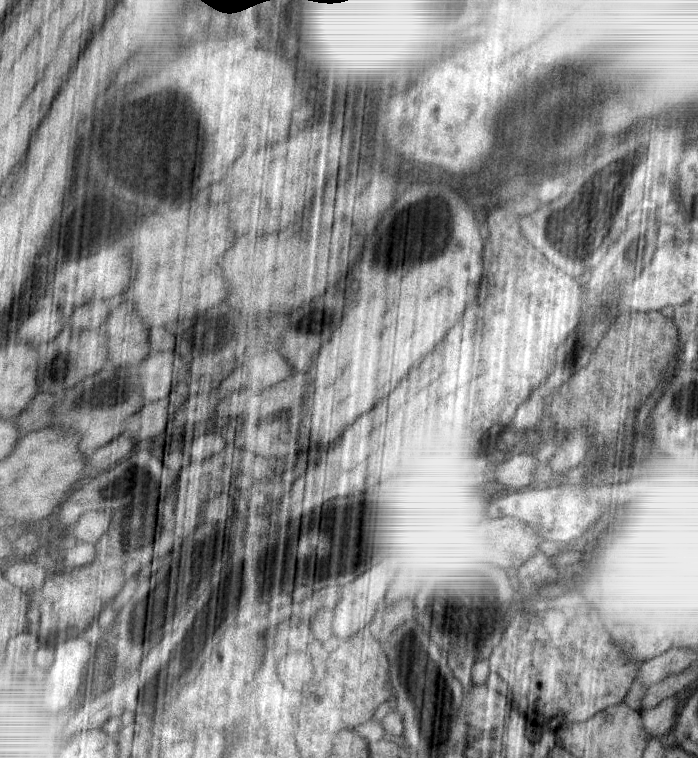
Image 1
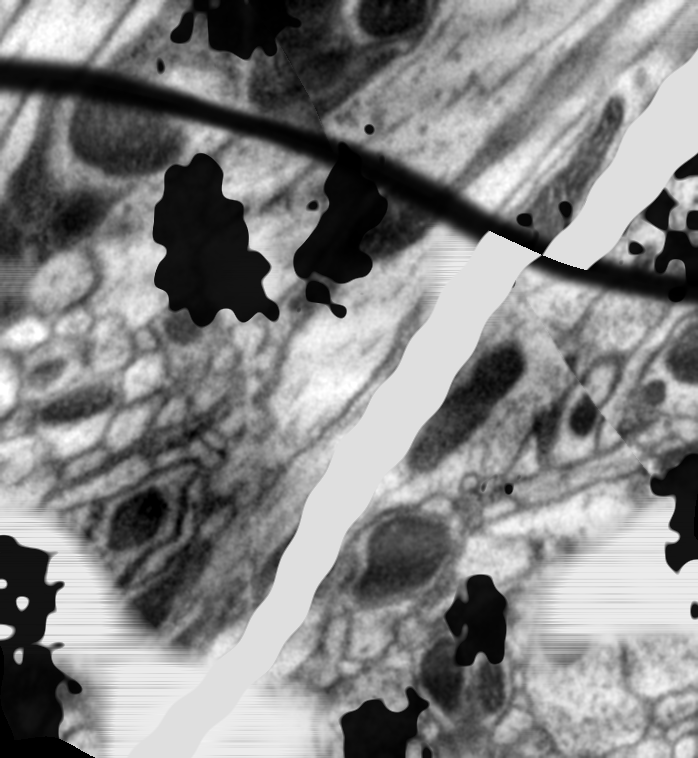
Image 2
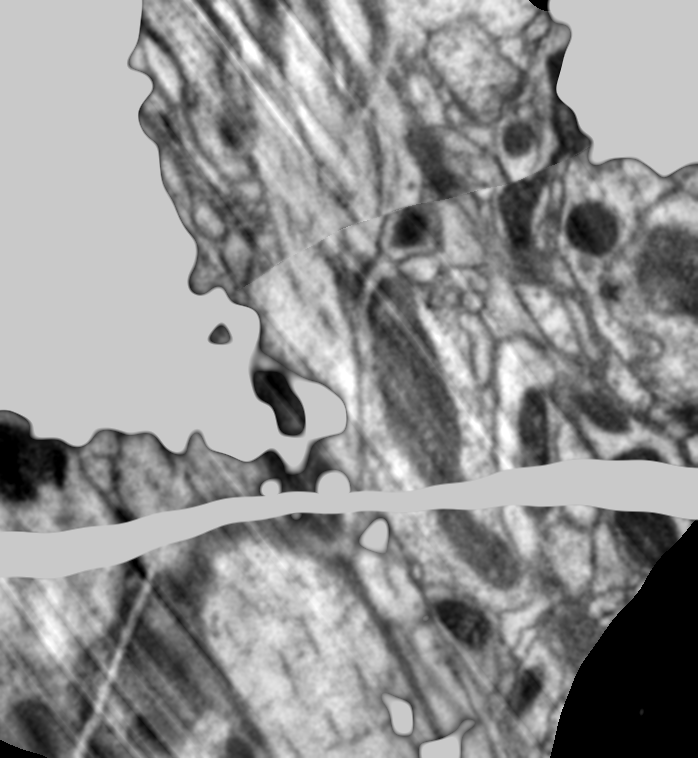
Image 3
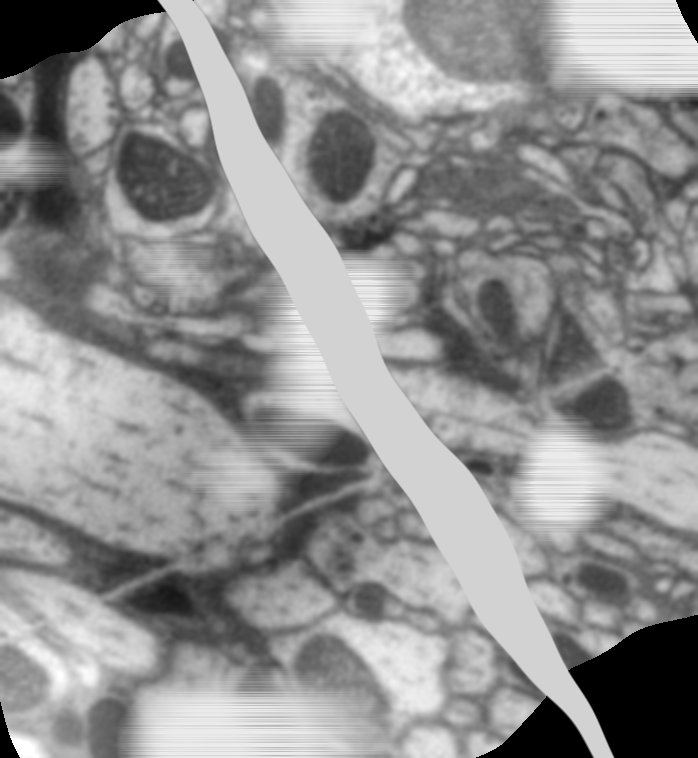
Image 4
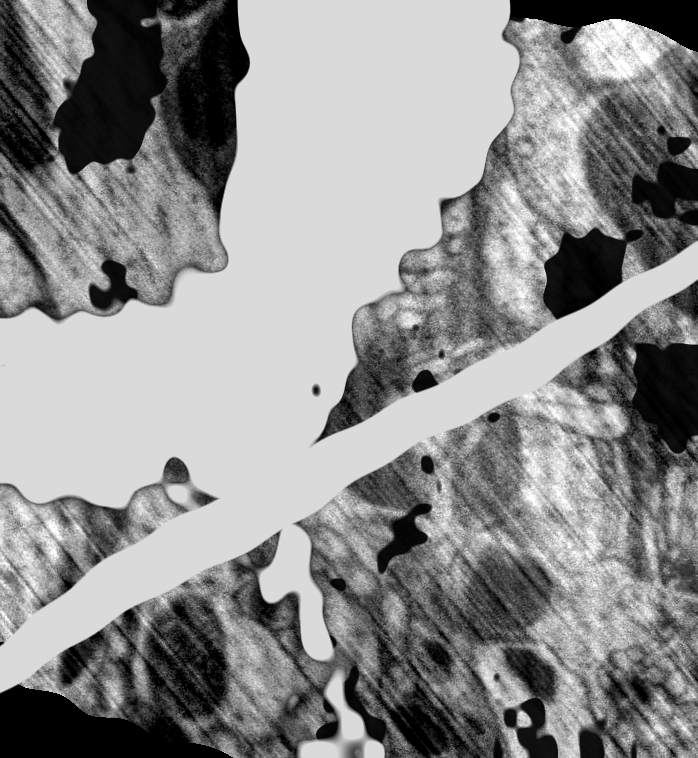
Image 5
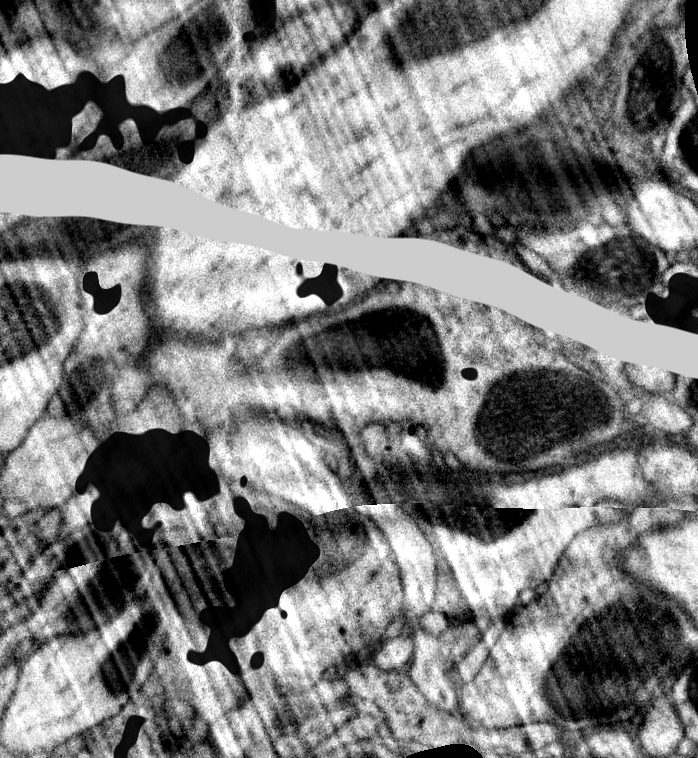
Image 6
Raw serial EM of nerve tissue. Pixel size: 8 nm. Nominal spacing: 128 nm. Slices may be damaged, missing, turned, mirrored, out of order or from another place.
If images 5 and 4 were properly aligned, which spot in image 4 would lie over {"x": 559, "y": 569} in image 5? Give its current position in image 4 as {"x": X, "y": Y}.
{"x": 624, "y": 372}

